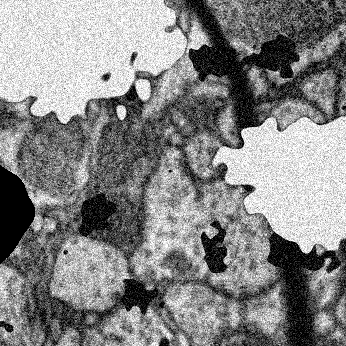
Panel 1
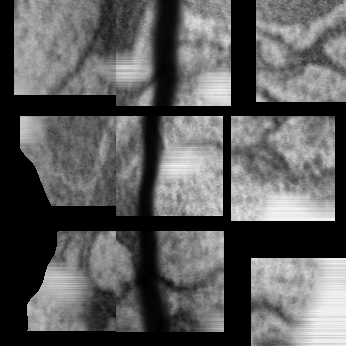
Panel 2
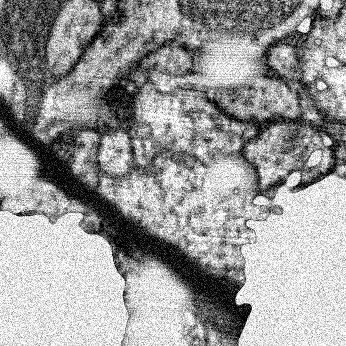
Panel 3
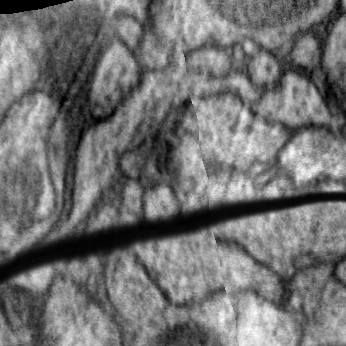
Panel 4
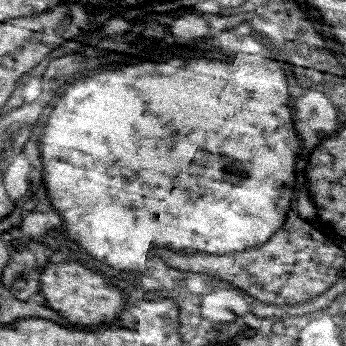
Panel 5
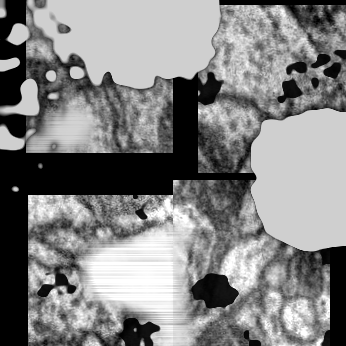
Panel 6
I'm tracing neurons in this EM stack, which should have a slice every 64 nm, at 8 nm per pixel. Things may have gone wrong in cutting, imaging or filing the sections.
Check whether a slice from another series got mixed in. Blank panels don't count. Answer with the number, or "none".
5

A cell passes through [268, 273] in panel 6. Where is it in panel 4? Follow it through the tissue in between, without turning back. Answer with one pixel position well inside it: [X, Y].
[131, 165]

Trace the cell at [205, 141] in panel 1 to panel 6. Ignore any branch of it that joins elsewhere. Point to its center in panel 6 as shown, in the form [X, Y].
[299, 319]

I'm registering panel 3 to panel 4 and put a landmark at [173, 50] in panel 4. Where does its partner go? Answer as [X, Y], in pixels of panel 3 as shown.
[140, 2]

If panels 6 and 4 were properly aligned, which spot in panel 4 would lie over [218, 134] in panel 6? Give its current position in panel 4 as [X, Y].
[220, 332]

